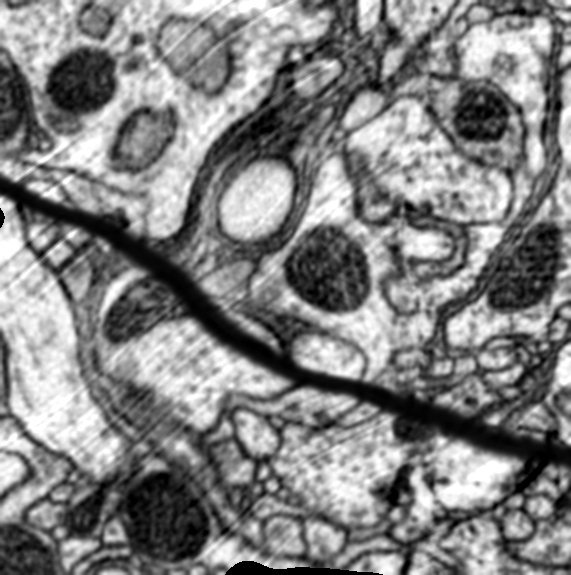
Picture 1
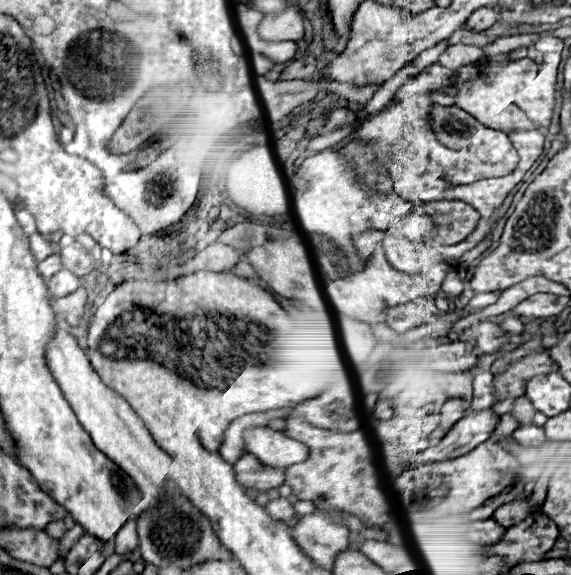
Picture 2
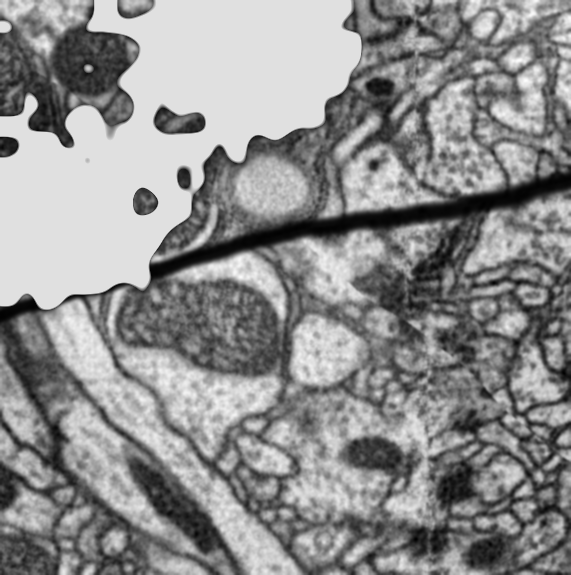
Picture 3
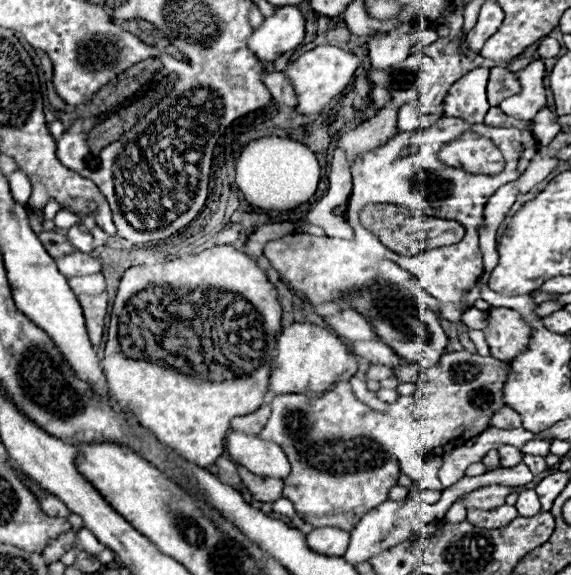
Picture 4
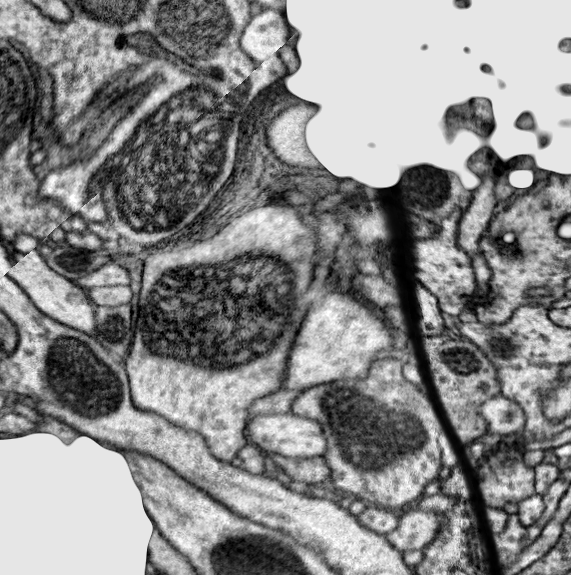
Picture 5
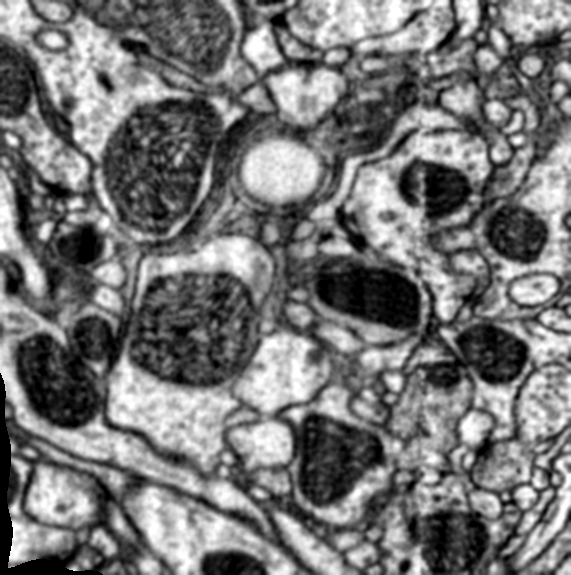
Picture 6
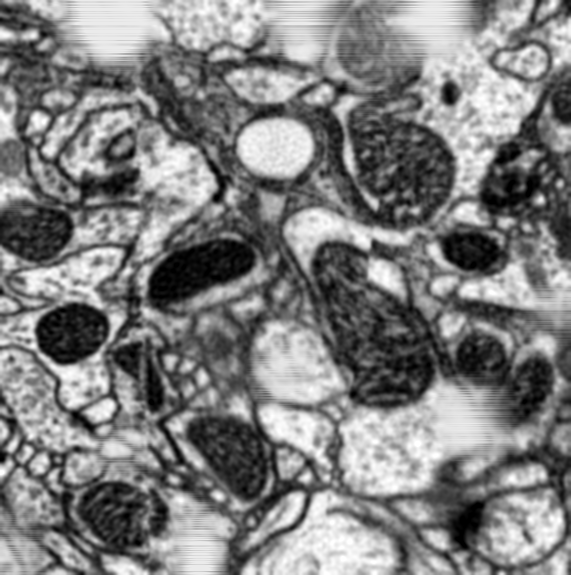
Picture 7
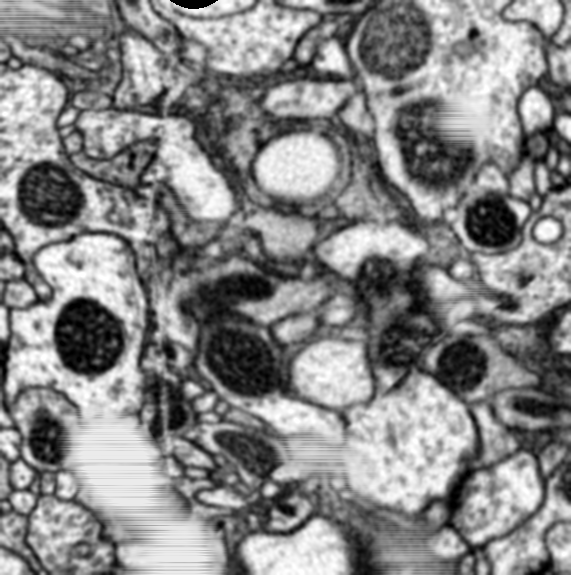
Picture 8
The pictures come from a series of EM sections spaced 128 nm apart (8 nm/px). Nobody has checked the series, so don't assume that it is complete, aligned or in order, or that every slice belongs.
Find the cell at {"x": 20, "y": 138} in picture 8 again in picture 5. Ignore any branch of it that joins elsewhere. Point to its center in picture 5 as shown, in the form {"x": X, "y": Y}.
{"x": 526, "y": 255}

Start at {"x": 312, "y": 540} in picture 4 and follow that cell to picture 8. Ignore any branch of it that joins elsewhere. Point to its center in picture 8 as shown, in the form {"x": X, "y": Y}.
{"x": 222, "y": 497}

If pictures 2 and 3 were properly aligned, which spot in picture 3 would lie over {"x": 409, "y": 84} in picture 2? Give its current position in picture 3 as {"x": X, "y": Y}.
{"x": 419, "y": 79}

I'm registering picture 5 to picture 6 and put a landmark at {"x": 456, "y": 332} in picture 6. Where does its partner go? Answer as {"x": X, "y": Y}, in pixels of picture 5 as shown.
{"x": 459, "y": 323}

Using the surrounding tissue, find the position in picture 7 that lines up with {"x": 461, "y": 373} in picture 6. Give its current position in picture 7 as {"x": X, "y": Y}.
{"x": 104, "y": 353}

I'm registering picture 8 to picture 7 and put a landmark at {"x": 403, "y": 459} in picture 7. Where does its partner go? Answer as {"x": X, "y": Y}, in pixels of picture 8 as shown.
{"x": 397, "y": 453}

